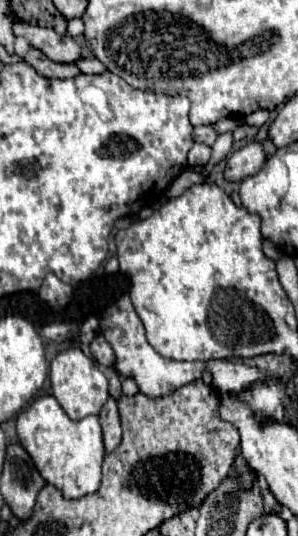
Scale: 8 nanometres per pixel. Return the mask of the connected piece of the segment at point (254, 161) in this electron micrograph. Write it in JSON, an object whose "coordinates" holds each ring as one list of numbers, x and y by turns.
{"coordinates":[[250,142,228,158,224,176,232,182,240,182,242,178,254,176,256,172,260,172,264,164,266,164,266,152,264,152,262,144]]}

